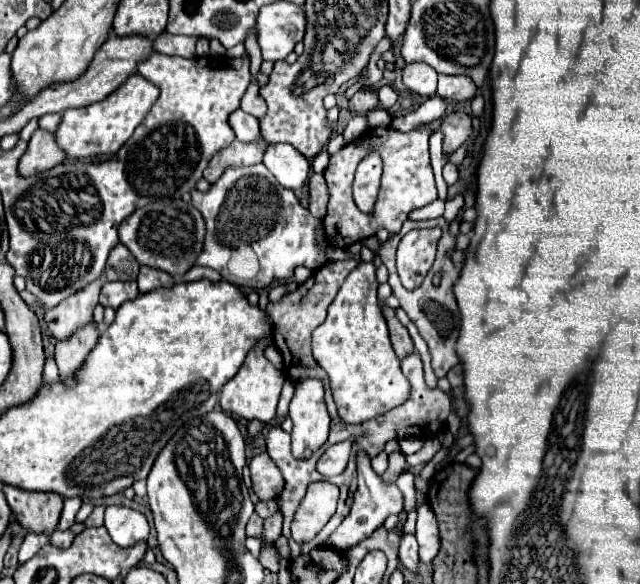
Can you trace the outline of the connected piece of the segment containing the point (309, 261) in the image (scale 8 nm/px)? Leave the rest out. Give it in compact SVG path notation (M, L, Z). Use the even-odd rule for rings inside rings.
M255 164L247 168L225 168L223 176L215 184L211 184L207 192L193 190L191 196L191 204L203 214L207 226L203 252L197 256L195 266L209 266L237 286L261 290L271 286L275 280L289 280L295 266L307 266L309 270L317 270L329 260L325 248L319 248L317 244L315 228L319 226L319 220L313 218L311 212L299 204L293 190L283 188L275 180L265 164ZM239 244L249 244L259 256L261 270L253 278L253 282L243 282L227 272L227 260L231 256L231 250Z

